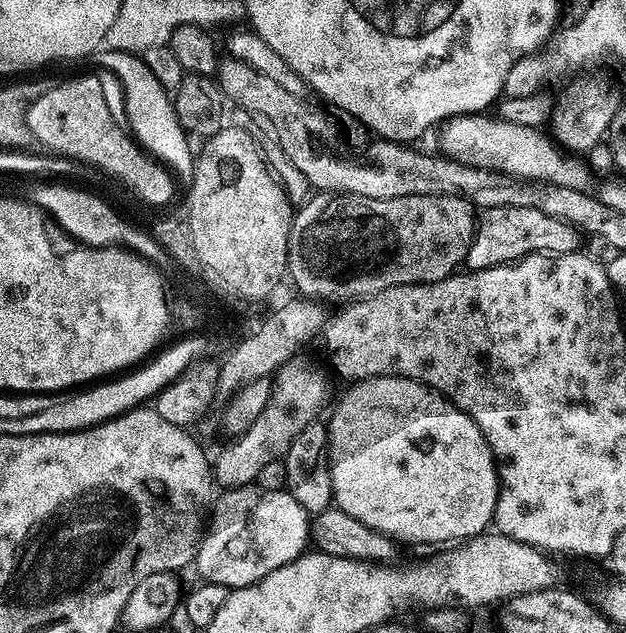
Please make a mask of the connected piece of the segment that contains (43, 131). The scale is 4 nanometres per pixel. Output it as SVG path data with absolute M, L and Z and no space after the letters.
M97 76L91 78L74 78L71 82L62 82L59 86L51 85L30 105L27 114L30 127L39 143L50 142L57 150L81 152L82 158L95 158L101 166L110 166L117 174L123 176L138 186L144 192L144 200L151 207L162 206L174 194L174 182L171 171L161 161L155 160L127 131L123 123L117 122L108 112L108 104L104 101L104 88L100 88Z

